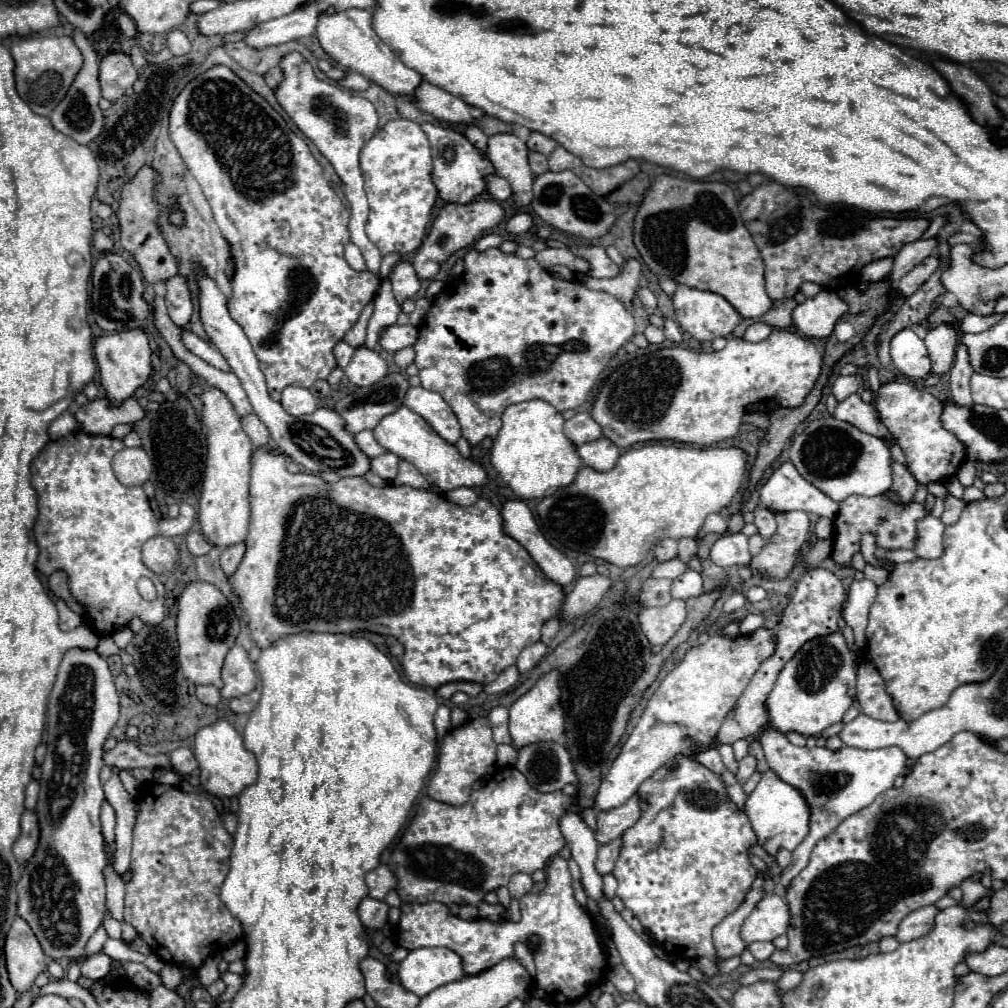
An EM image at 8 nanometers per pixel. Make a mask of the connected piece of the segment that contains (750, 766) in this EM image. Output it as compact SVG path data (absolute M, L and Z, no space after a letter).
M745 755L741 761L739 761L739 769L737 769L737 781L739 785L745 785L747 779L755 773L755 759L751 755Z

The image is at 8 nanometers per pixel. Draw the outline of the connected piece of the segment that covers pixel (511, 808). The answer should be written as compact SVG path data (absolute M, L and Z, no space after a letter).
M503 767L495 777L481 789L473 791L465 805L447 805L425 795L419 801L419 809L411 825L401 837L401 851L393 851L389 867L397 877L397 893L403 903L431 903L439 901L445 905L479 905L483 897L499 887L507 885L513 873L531 875L537 869L545 869L547 861L557 855L565 837L559 829L559 819L573 805L573 797L563 791L535 793L527 779L515 767Z

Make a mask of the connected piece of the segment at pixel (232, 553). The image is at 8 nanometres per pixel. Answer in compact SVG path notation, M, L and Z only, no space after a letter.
M245 543L231 545L231 547L223 549L223 551L221 551L221 569L223 569L225 573L233 573L233 571L239 567L239 563L241 563L243 553L245 553Z

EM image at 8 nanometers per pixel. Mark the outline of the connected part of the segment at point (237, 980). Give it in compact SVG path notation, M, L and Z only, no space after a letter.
M223 973L223 975L221 975L221 981L227 985L227 989L225 989L225 993L221 993L221 995L215 999L217 1005L221 1005L223 1001L231 1001L231 999L235 997L235 993L239 991L239 987L243 985L243 977L241 977L241 975L235 975L235 973Z

